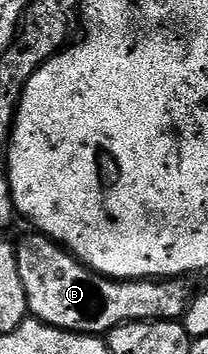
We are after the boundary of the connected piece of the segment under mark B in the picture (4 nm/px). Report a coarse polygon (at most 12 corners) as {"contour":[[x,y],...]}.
{"contour":[[41,233],[17,240],[29,314],[105,336],[181,320],[177,279],[97,275]]}

